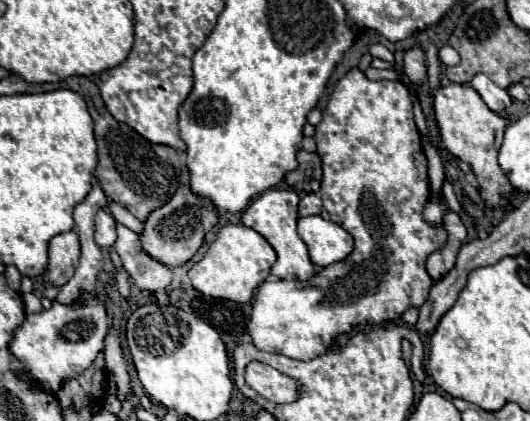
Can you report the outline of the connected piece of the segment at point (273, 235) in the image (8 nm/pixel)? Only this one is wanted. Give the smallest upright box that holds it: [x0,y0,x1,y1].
[242,189,314,281]

